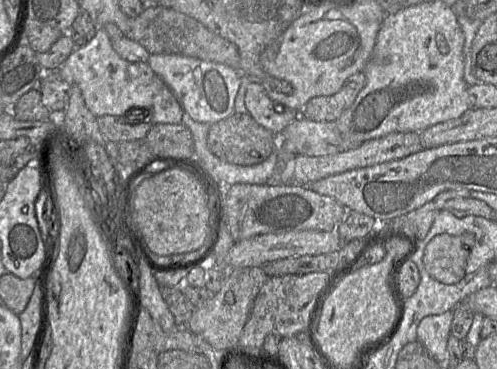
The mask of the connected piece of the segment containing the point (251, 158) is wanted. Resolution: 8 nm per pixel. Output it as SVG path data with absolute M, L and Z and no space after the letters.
M248 113L237 114L210 125L207 146L219 159L236 165L251 166L263 162L277 148L277 137L259 125Z

